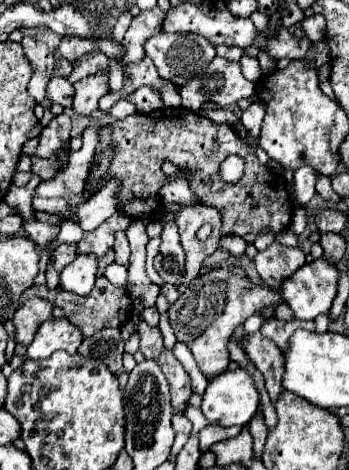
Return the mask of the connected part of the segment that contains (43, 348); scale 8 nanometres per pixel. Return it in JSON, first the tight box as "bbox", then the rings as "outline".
{"bbox":[27,319,83,359],"outline":[[[49,319],[37,329],[31,345],[27,347],[27,357],[47,359],[51,353],[59,349],[73,355],[77,353],[81,341],[83,341],[81,331],[75,325],[71,325],[67,319]]]}

